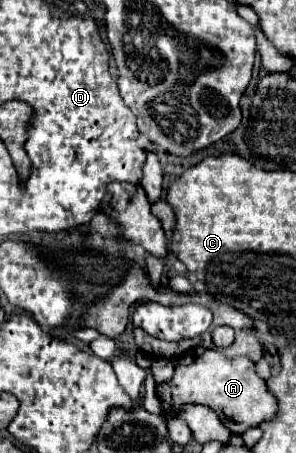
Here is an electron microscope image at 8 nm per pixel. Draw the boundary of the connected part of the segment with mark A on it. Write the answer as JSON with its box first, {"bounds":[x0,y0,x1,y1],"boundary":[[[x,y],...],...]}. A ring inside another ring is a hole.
{"bounds":[155,349,277,435],"boundary":[[[213,349],[195,357],[191,365],[175,365],[173,377],[167,383],[159,383],[155,389],[165,415],[177,415],[185,405],[207,405],[233,435],[243,435],[247,429],[273,419],[277,413],[277,399],[255,373],[251,359],[227,357]]]}

